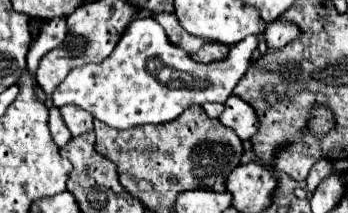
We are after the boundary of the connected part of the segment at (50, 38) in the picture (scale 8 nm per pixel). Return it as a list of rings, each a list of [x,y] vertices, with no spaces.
[[[56,17],[56,19],[50,19],[50,21],[44,21],[42,23],[42,29],[40,29],[40,35],[38,39],[32,43],[30,51],[28,51],[28,73],[32,73],[32,77],[36,79],[36,69],[38,69],[38,63],[40,59],[52,51],[56,45],[60,45],[60,41],[64,41],[66,37],[66,19],[64,17]]]

